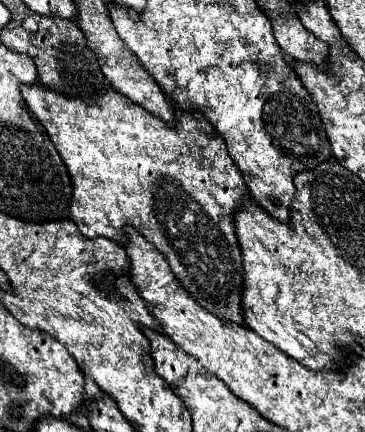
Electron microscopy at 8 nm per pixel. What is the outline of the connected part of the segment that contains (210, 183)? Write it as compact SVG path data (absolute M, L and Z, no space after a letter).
M43 84L21 86L21 96L31 114L35 114L35 118L47 130L67 166L73 186L69 212L81 234L87 238L105 236L125 244L125 224L135 226L143 238L147 238L165 256L175 278L189 290L199 306L217 318L245 326L241 310L243 266L239 242L233 230L233 212L249 192L241 172L227 154L225 140L215 132L205 116L201 116L197 110L185 112L183 108L173 106L175 122L163 122L139 104L131 102L127 96L107 86L99 90L95 102L53 92L43 88Z

